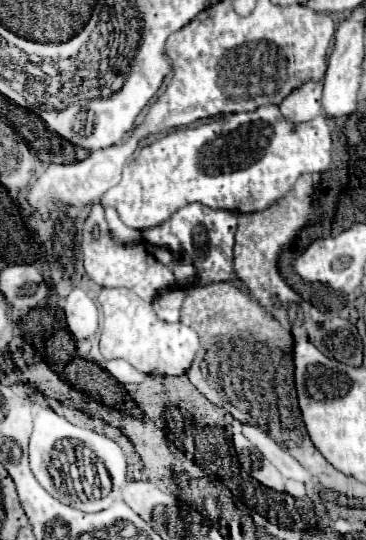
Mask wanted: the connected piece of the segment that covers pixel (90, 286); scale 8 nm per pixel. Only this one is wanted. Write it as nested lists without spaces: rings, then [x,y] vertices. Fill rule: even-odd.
[[[85,271],[85,281],[83,281],[83,285],[81,285],[81,287],[73,287],[73,289],[75,288],[80,288],[83,289],[83,291],[85,291],[85,293],[87,293],[87,295],[89,295],[89,297],[91,297],[91,299],[93,299],[93,303],[95,303],[95,307],[97,307],[97,315],[99,315],[99,319],[97,319],[97,331],[95,331],[95,333],[100,333],[100,338],[101,338],[101,333],[103,333],[103,312],[101,309],[101,305],[99,303],[99,293],[101,293],[101,289],[107,288],[107,289],[125,289],[125,287],[103,287],[103,285],[99,285],[99,283],[95,283],[95,281],[93,281],[93,279],[91,279],[91,277],[89,277],[89,275],[87,275],[87,271]]]

